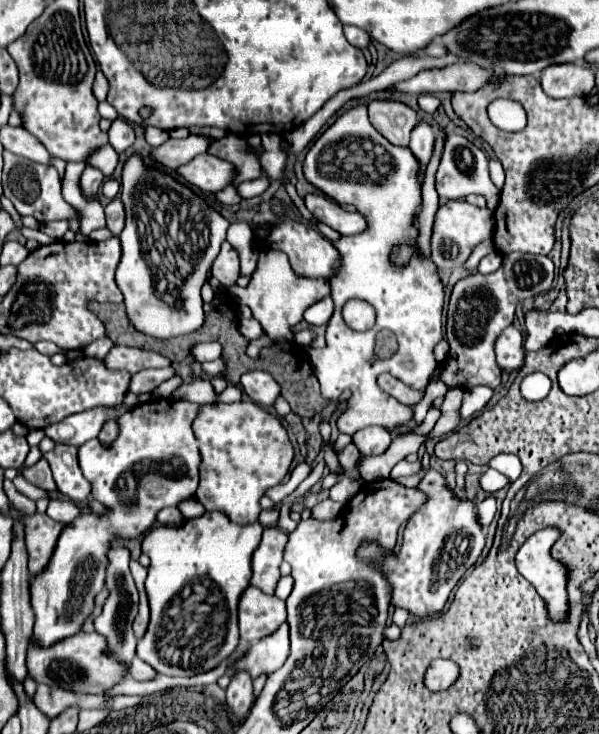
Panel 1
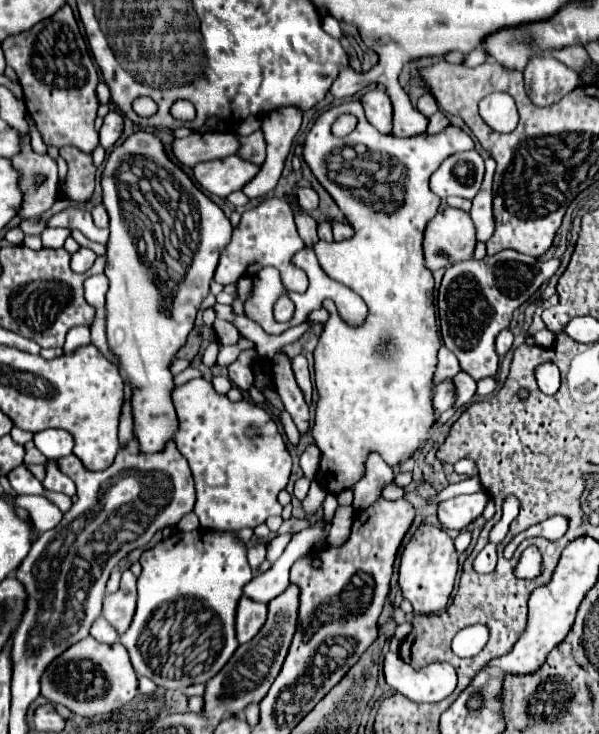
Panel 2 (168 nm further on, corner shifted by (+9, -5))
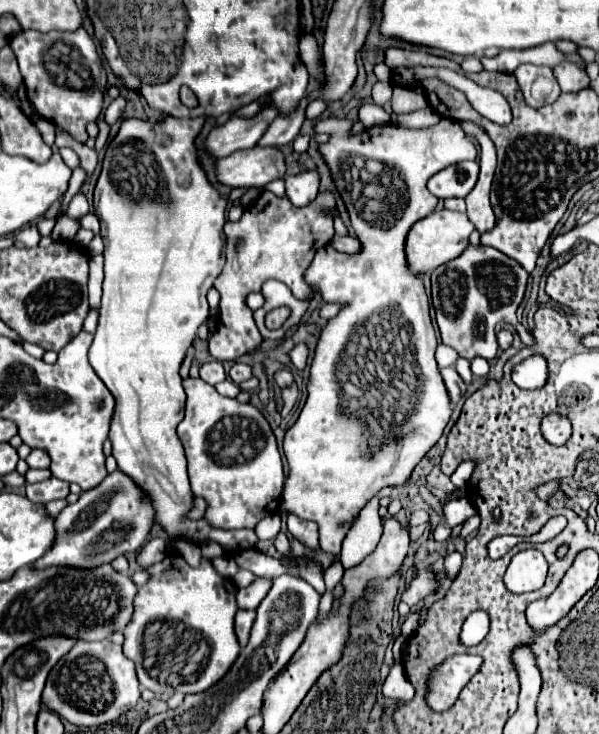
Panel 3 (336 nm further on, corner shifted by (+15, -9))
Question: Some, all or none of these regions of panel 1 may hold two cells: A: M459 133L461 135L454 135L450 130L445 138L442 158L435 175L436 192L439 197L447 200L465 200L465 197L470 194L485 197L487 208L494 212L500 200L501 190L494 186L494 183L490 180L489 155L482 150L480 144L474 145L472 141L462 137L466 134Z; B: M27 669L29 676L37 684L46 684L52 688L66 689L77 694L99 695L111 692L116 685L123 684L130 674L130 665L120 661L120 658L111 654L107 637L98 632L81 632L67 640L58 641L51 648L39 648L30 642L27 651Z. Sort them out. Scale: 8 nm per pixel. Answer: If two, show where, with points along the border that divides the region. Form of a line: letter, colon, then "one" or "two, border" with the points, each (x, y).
A: one
B: one

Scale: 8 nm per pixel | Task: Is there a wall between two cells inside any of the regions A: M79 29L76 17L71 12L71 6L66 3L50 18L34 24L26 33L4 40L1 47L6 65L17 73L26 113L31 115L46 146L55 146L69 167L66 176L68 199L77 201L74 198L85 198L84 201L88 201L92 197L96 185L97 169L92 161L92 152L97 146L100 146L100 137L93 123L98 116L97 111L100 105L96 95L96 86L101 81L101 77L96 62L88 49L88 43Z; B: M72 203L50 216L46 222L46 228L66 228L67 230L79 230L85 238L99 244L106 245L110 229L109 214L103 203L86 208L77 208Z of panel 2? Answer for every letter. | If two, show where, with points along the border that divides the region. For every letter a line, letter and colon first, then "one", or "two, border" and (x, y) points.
A: two, border (58, 149), (64, 145), (72, 145), (85, 153), (91, 154)
B: two, border (91, 208), (92, 221), (99, 227), (107, 229)

